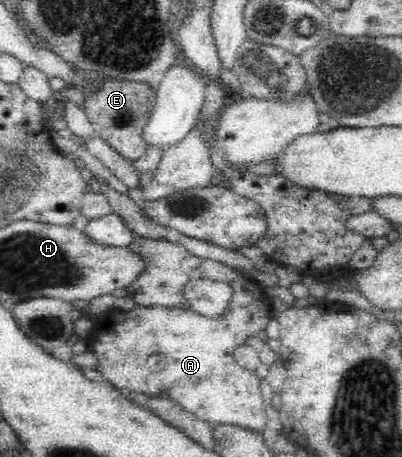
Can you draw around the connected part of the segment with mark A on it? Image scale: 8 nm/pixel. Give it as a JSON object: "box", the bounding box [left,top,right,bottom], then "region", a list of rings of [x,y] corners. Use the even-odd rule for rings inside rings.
{"box":[86,273,274,431],"region":[[[238,273],[230,285],[233,287],[231,302],[228,312],[221,319],[211,319],[191,308],[178,306],[167,308],[137,305],[128,312],[109,310],[94,321],[93,331],[86,337],[88,350],[91,350],[98,360],[94,376],[120,391],[142,392],[151,397],[171,399],[194,417],[210,424],[237,424],[243,428],[263,431],[267,415],[259,389],[261,380],[255,375],[255,371],[244,369],[235,362],[234,352],[239,345],[246,344],[247,336],[257,336],[260,331],[265,331],[269,321],[274,318],[271,298],[266,295],[261,285]],[[151,354],[163,354],[165,367],[153,370],[151,366],[147,366],[147,358]]]}

